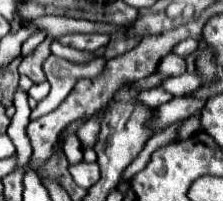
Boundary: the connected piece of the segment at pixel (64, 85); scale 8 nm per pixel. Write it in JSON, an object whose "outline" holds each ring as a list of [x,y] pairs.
{"outline":[[[50,55],[44,61],[43,69],[52,89],[50,89],[50,95],[32,109],[30,117],[42,117],[44,113],[54,111],[68,97],[68,93],[74,89],[78,79],[96,77],[96,73],[102,73],[102,65],[104,65],[104,59],[100,57],[86,63],[72,63],[68,59]]]}

